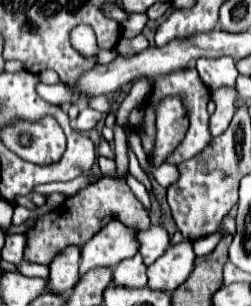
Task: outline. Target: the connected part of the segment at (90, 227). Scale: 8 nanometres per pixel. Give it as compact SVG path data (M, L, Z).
M102 177L96 183L90 183L86 189L78 191L72 197L66 197L62 205L58 205L54 211L42 215L34 229L28 231L28 247L26 247L26 259L42 265L50 265L50 261L68 245L84 245L106 225L110 219L120 219L126 225L148 229L150 217L148 209L134 197L130 187L124 179L110 179Z

